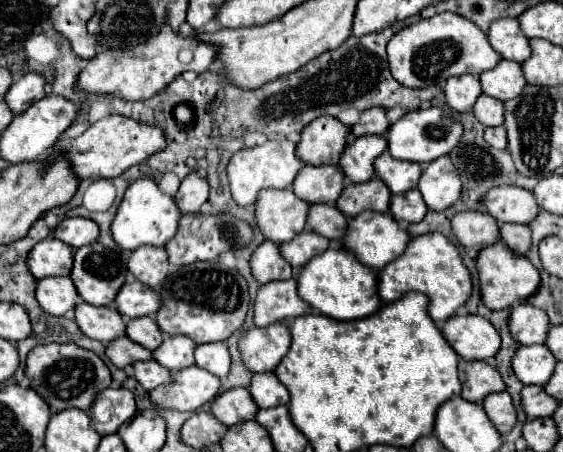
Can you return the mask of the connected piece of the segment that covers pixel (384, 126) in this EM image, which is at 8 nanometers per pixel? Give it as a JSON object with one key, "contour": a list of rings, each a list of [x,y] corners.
{"contour":[[[372,108],[372,110],[364,110],[360,114],[360,122],[352,126],[352,136],[366,136],[366,134],[386,134],[388,130],[388,120],[382,108]]]}

